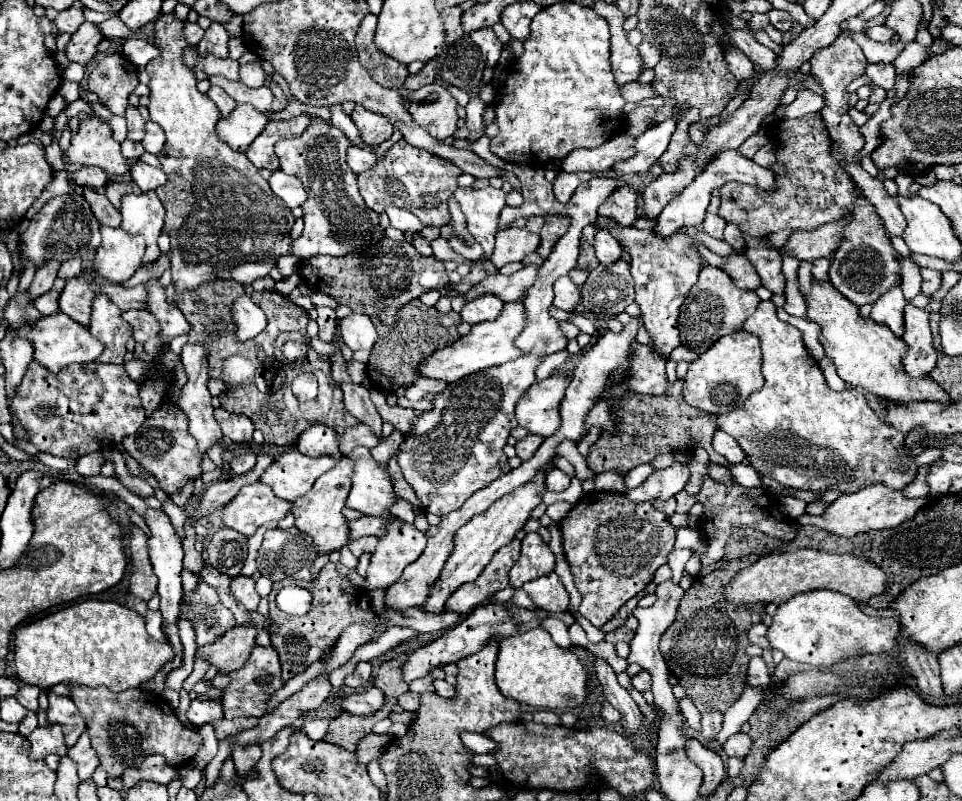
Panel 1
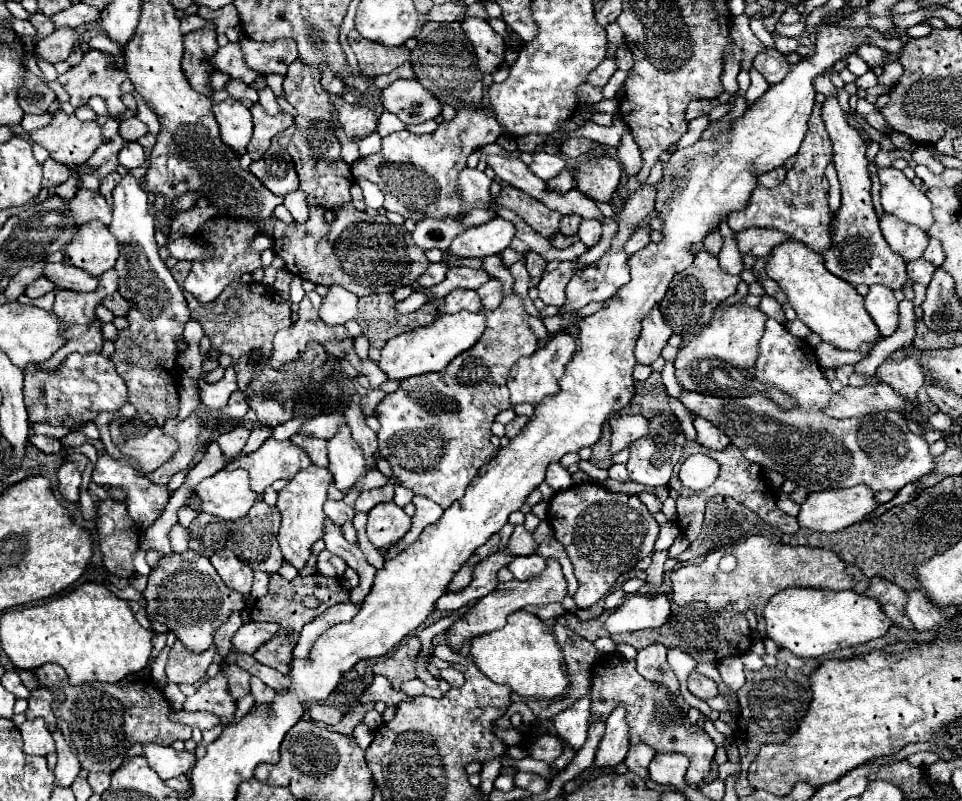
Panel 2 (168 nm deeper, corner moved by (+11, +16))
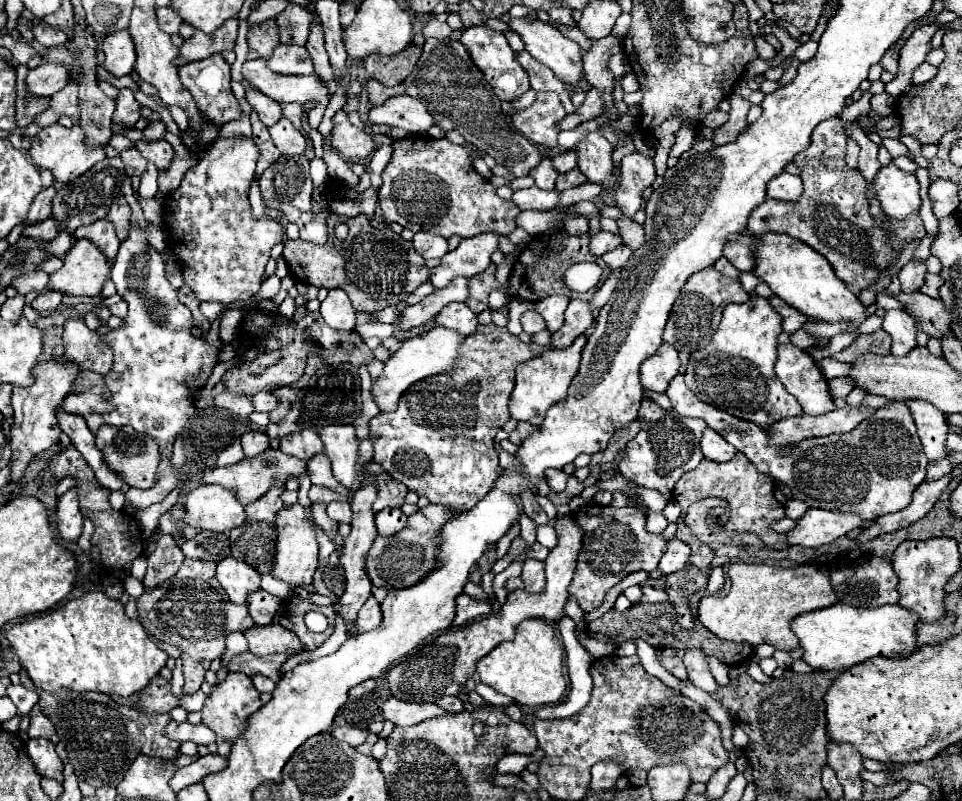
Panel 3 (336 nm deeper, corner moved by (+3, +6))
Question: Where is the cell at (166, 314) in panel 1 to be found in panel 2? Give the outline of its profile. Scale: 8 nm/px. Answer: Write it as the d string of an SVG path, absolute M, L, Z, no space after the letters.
M126 174L112 192L114 216L108 226L120 244L120 256L114 270L118 272L118 292L130 302L126 314L128 328L118 330L114 340L114 354L110 356L116 372L124 378L128 388L128 402L142 414L150 414L162 428L168 418L176 414L178 384L174 376L176 358L180 354L178 342L184 342L182 330L190 320L190 308L170 270L164 266L156 240L154 218L148 214L148 196L138 186L138 178Z

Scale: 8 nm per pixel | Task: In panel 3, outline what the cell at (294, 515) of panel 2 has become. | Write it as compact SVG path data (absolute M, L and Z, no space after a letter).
M300 502L284 506L276 516L276 524L278 524L278 540L272 576L288 582L290 586L310 586L318 564L318 540L316 528L312 524L312 506L302 506Z

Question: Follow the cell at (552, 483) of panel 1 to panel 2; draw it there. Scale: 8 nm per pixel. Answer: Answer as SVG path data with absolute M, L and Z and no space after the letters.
M550 464L546 470L546 484L552 486L556 492L568 490L572 486L572 476L562 464Z

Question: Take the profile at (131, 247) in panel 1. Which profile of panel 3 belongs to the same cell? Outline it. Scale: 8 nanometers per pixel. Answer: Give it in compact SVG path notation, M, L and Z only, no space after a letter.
M76 240L64 258L64 266L58 272L50 274L48 288L70 296L98 296L104 282L110 280L110 268L112 264L108 264L108 258L104 258L92 240Z

